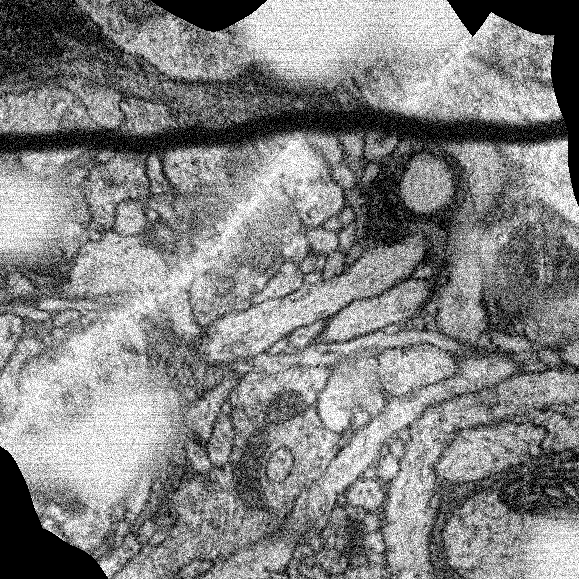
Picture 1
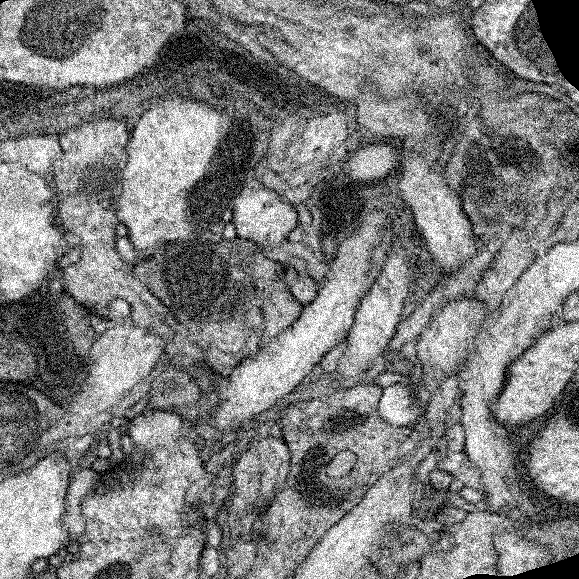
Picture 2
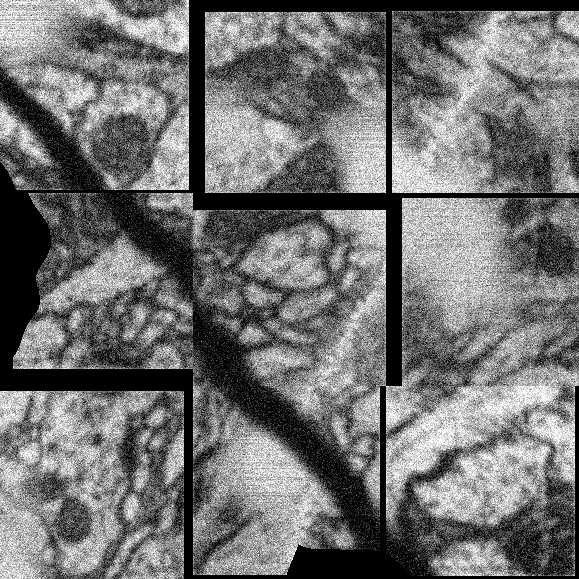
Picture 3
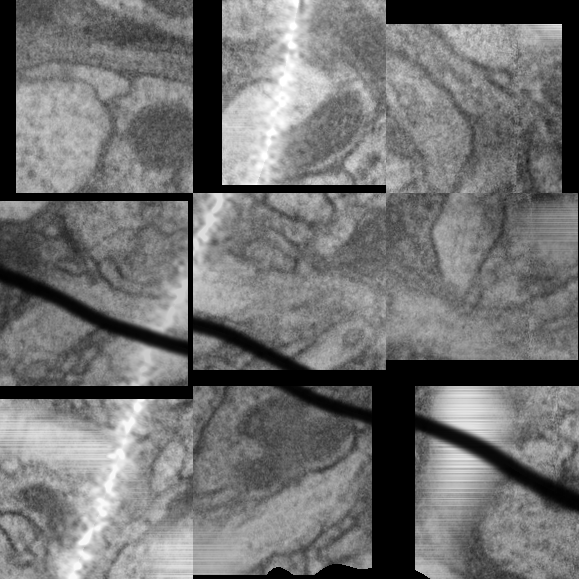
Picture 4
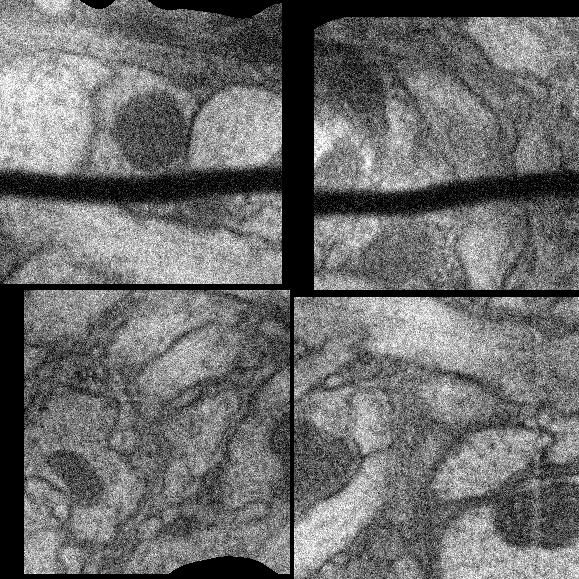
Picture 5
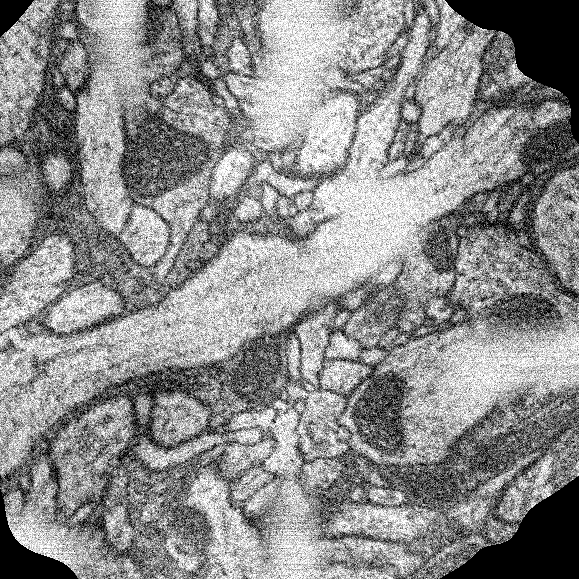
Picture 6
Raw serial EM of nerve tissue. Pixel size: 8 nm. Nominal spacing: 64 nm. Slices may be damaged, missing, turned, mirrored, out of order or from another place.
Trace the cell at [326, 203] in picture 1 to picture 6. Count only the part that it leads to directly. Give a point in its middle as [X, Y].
[339, 375]

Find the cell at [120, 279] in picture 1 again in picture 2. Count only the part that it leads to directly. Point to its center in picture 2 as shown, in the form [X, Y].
[122, 356]

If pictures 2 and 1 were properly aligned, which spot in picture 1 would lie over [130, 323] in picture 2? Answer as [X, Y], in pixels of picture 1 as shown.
[129, 244]

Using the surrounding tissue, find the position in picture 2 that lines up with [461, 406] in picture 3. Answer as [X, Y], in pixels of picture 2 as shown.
[510, 317]

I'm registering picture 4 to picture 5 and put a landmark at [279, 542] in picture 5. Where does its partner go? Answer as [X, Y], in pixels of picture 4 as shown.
[254, 524]

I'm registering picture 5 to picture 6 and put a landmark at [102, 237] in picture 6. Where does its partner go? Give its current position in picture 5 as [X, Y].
[405, 457]

